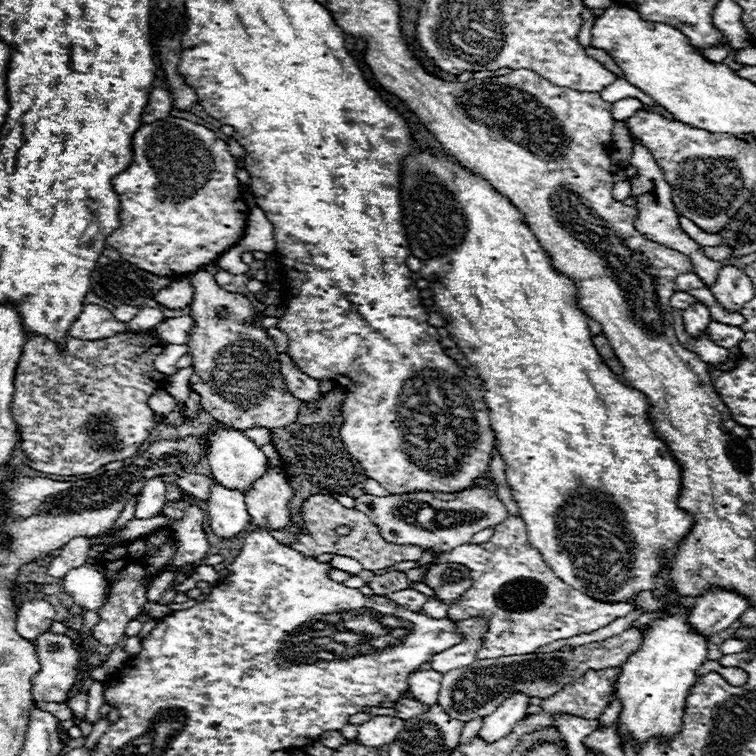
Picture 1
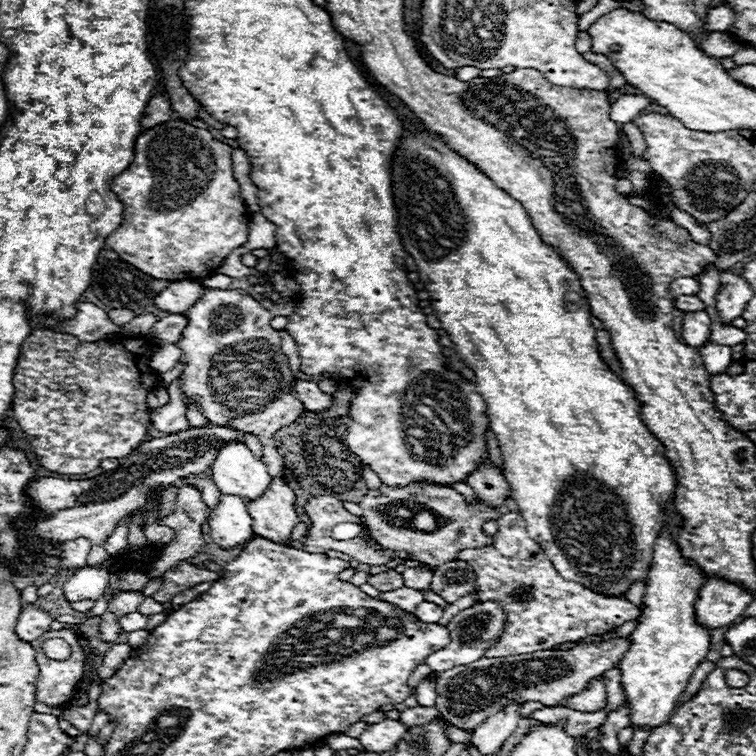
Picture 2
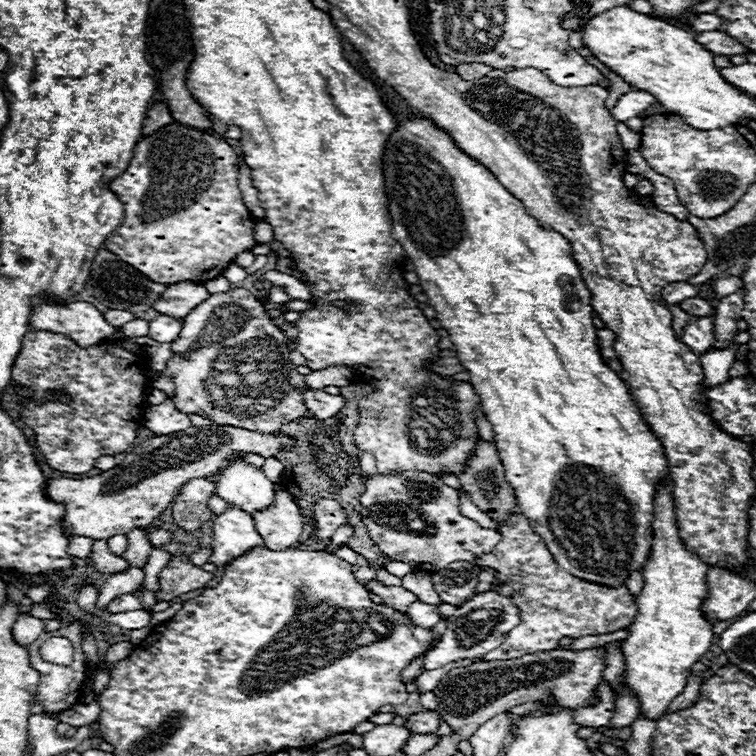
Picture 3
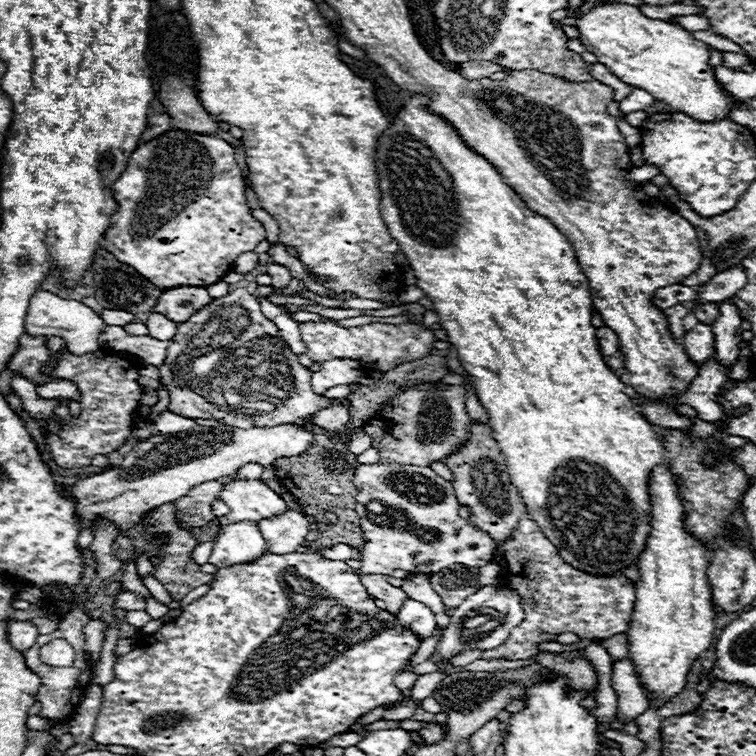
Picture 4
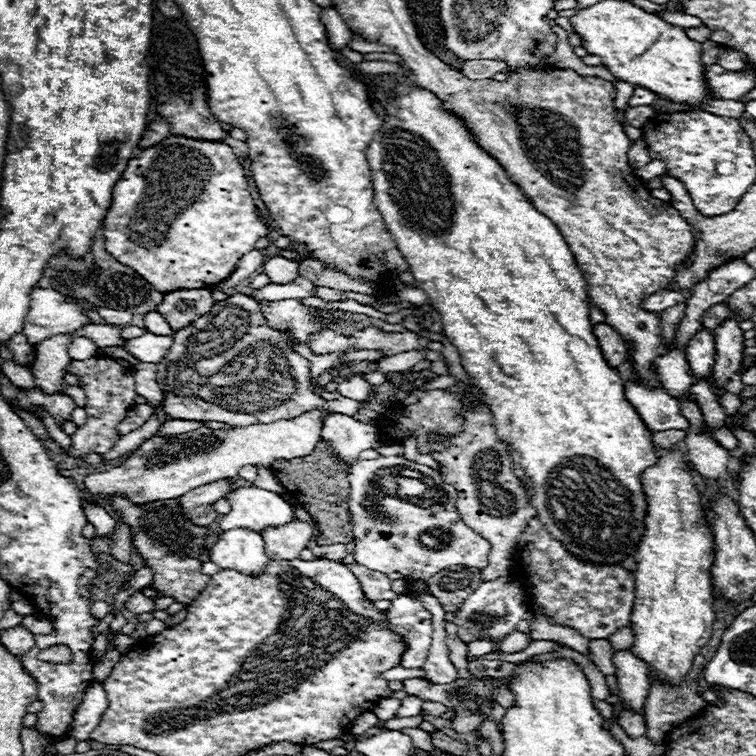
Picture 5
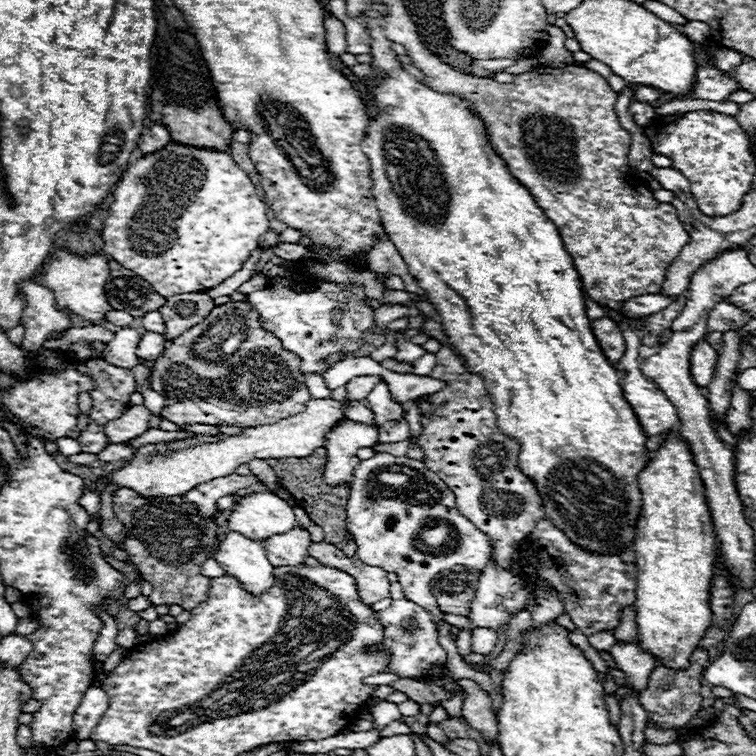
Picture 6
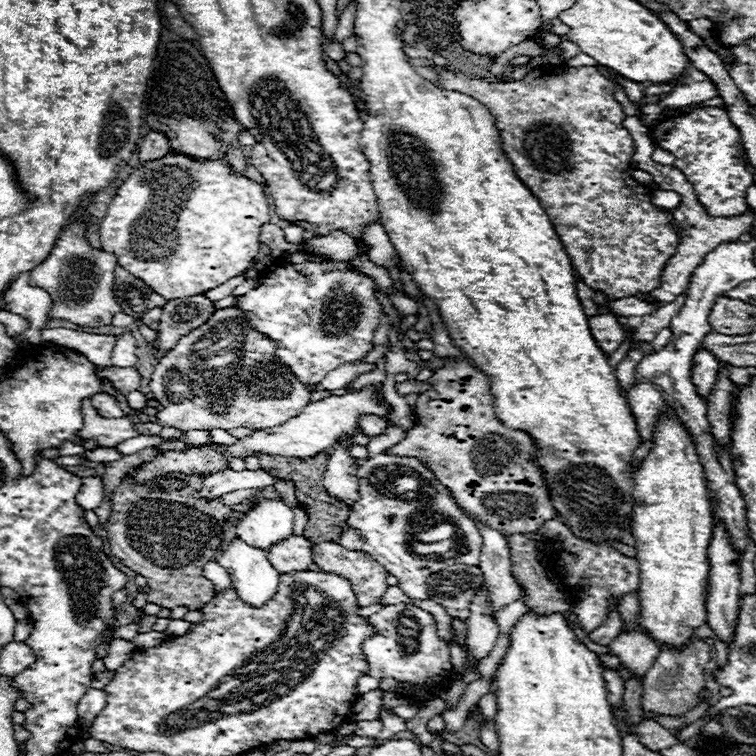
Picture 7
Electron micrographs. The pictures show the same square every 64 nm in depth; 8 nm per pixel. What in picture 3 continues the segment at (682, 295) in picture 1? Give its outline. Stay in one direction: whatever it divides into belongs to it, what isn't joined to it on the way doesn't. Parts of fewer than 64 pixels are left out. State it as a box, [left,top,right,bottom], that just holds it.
[680,298,714,316]

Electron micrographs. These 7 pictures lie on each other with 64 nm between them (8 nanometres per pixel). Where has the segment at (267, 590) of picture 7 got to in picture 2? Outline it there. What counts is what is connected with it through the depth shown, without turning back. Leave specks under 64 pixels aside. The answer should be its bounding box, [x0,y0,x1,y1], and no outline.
[208,494,254,550]

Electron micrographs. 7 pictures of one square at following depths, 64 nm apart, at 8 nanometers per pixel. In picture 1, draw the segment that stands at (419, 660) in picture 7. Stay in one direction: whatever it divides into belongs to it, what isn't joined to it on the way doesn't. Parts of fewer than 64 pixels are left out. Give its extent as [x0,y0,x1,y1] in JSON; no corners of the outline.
[420,600,450,620]

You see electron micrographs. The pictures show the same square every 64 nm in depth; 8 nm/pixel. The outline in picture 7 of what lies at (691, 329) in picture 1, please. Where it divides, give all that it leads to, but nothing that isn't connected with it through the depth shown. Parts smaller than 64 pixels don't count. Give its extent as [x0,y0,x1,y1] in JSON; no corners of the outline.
[692,350,720,398]

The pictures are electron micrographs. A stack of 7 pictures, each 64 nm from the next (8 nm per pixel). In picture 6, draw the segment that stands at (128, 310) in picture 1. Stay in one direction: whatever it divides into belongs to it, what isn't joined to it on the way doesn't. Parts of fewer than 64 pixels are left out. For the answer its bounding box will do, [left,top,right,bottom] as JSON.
[108,310,134,328]

